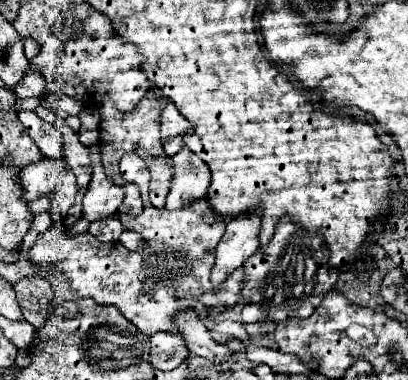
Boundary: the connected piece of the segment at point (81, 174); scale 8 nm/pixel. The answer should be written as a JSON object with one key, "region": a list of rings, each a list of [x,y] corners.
{"region":[[[38,105],[38,107],[36,107],[36,109],[34,109],[34,113],[36,113],[36,115],[38,115],[38,117],[40,117],[40,119],[44,119],[44,121],[48,121],[48,123],[56,123],[56,127],[52,125],[52,127],[54,127],[54,129],[56,129],[56,133],[60,133],[60,137],[62,137],[62,151],[64,151],[64,159],[66,159],[66,165],[70,165],[70,171],[74,171],[74,177],[76,177],[76,185],[78,185],[78,192],[84,192],[84,195],[87,191],[89,182],[91,180],[91,174],[92,174],[92,169],[91,169],[91,161],[90,159],[88,159],[88,149],[86,149],[86,147],[84,147],[84,145],[82,145],[82,143],[80,143],[80,141],[78,141],[78,133],[74,133],[74,131],[72,131],[72,129],[70,129],[70,127],[68,127],[65,123],[65,120],[59,117],[56,117],[56,115],[54,115],[54,113],[52,113],[52,111],[50,111],[50,109],[46,109],[46,107],[42,107],[42,105]]]}

